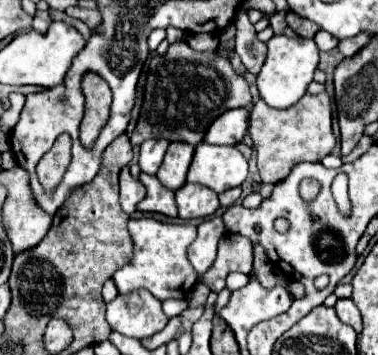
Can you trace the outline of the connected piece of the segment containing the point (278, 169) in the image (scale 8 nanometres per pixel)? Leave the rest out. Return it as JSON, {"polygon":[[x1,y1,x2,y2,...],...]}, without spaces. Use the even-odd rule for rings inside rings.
{"polygon":[[328,93,304,95,288,109,272,109,262,99,254,103,250,115,250,137,258,155,258,173,262,183,278,183,294,169,294,165,322,161,334,149,337,139,332,130,332,99]]}

